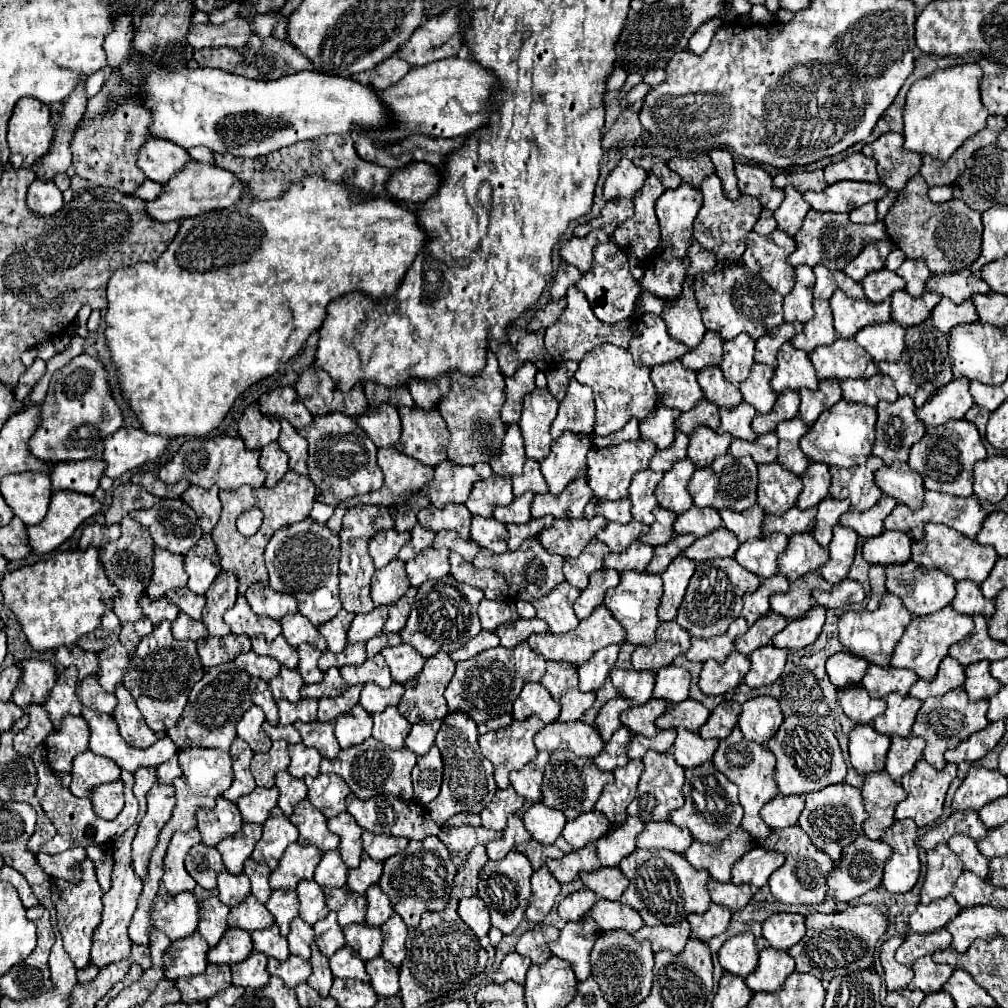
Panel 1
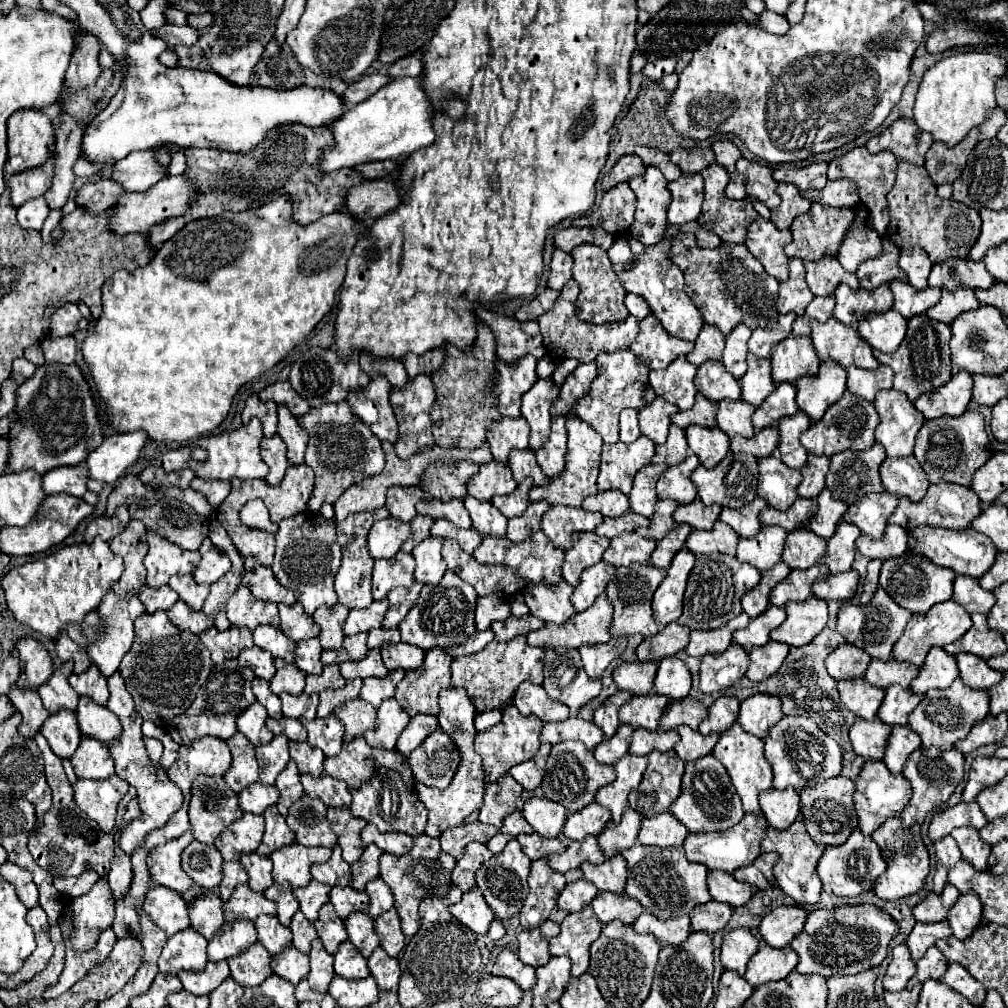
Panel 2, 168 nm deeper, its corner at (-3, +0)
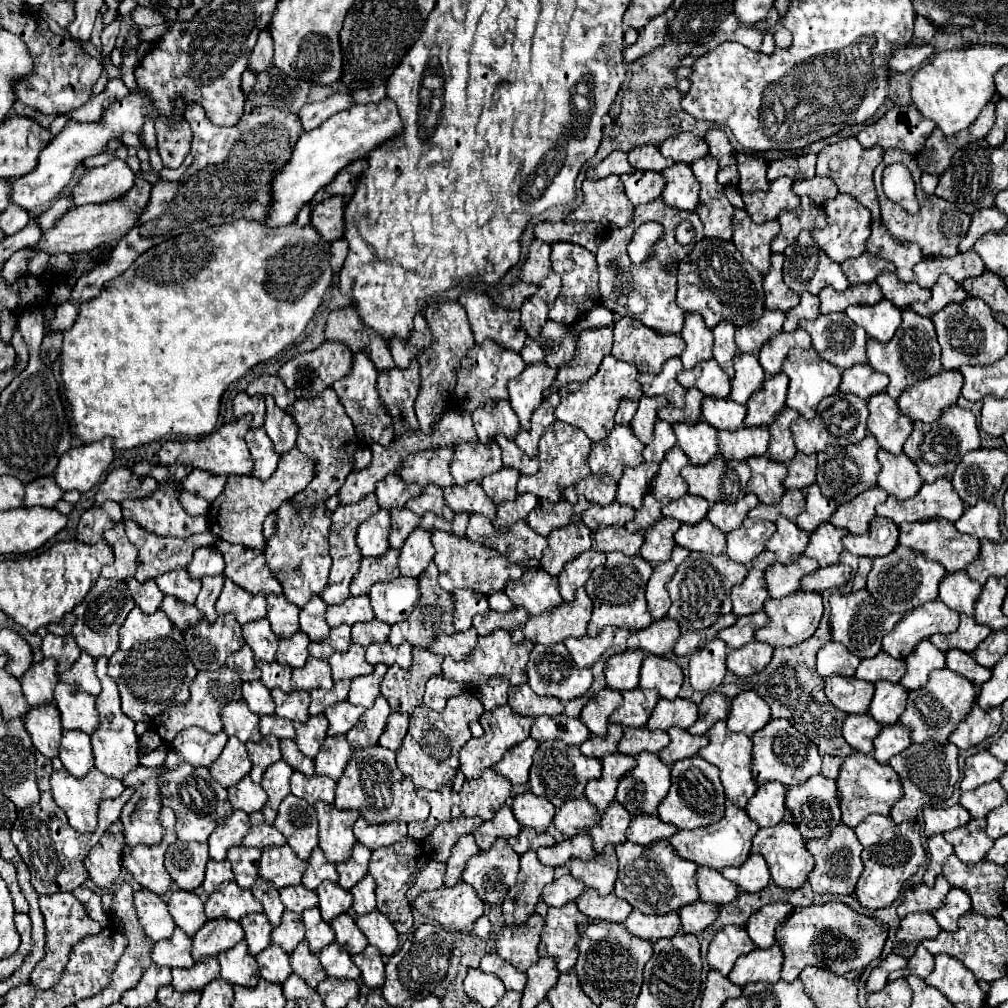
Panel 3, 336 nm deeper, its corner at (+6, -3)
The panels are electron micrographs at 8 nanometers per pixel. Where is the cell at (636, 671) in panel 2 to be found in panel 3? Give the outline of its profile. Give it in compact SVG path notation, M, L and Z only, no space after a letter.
M625 651L609 657L605 661L605 679L611 689L631 691L639 687L639 669L645 659L643 651Z

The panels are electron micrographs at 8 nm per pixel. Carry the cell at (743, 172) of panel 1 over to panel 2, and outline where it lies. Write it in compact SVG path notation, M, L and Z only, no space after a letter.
M740 158L736 162L736 168L748 178L746 184L746 194L752 198L758 198L760 202L764 202L768 208L778 206L778 194L776 194L776 186L778 182L772 178L772 168L770 166L762 166L754 160L746 160Z

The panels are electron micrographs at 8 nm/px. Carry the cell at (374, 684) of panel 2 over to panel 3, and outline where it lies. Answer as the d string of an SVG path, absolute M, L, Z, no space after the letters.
M381 663L375 667L371 675L363 675L351 681L351 691L349 691L349 703L359 705L359 707L373 707L373 701L381 695L379 685L387 673L387 667Z

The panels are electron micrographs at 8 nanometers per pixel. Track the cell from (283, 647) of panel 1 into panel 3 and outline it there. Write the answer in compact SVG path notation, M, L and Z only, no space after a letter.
M267 619L247 623L243 627L243 639L253 649L255 659L259 659L259 661L273 661L275 659L279 637L271 631L271 625Z

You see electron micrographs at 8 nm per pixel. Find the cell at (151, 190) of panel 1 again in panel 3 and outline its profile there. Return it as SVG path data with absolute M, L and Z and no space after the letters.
M61 197L61 199L57 199L41 217L39 217L39 225L41 225L41 229L43 231L49 231L53 225L57 225L57 221L69 211L69 209L73 209L75 205L73 205L73 199L71 197Z

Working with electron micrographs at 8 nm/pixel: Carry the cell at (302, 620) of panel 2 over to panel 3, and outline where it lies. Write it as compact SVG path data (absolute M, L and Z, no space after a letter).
M267 595L267 619L277 637L291 637L299 631L299 607L289 603L283 595Z

